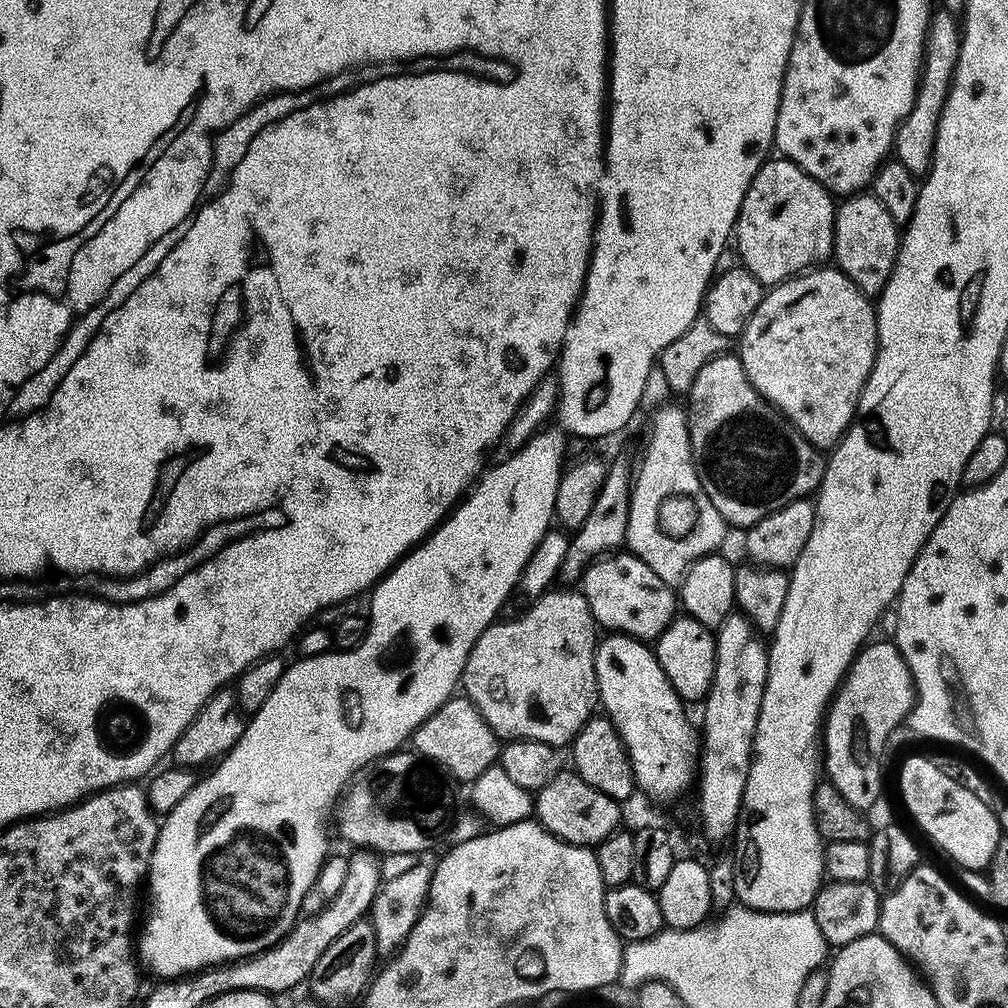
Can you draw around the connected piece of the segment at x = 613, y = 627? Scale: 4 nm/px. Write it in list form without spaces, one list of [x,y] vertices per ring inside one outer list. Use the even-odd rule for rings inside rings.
[[[629,552],[600,555],[582,573],[582,591],[601,629],[612,634],[654,642],[678,615],[675,589],[655,574],[646,562]]]

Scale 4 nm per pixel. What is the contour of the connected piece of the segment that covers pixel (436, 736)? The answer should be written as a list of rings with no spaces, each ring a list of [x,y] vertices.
[[[463,694],[453,695],[416,731],[414,748],[425,761],[439,766],[449,777],[472,782],[488,767],[497,763],[501,741],[490,730],[480,711]]]

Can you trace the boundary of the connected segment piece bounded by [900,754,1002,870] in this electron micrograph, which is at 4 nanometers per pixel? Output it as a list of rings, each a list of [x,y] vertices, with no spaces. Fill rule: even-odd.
[[[914,754],[908,756],[908,761],[900,768],[900,796],[904,799],[904,808],[912,815],[912,820],[949,856],[952,860],[957,860],[964,870],[983,870],[987,868],[990,860],[989,853],[992,852],[993,845],[1000,842],[1000,824],[996,821],[996,816],[992,813],[992,808],[987,804],[983,795],[975,797],[968,795],[964,789],[956,787],[955,775],[951,771],[941,772],[937,767],[925,763]]]

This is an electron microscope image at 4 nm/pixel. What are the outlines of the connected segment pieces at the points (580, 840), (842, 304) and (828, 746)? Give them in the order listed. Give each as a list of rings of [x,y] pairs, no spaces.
[[[561,770],[534,796],[534,816],[545,830],[571,844],[601,844],[620,824],[621,801],[612,800],[602,790],[594,790],[574,770]]]
[[[816,266],[807,272],[800,273],[799,276],[769,287],[764,293],[758,310],[754,310],[750,322],[740,333],[738,343],[740,343],[738,355],[744,367],[744,373],[746,378],[750,378],[754,390],[764,395],[764,399],[775,406],[815,448],[828,450],[840,443],[840,437],[847,432],[853,416],[856,415],[856,404],[860,401],[860,392],[864,389],[864,384],[868,380],[868,375],[872,373],[872,367],[876,361],[876,310],[873,301],[865,296],[858,286],[854,286],[854,282],[850,282],[850,278],[846,278],[844,272],[835,266]]]
[[[865,643],[857,652],[826,709],[822,725],[822,768],[828,771],[827,783],[835,786],[850,806],[861,810],[868,810],[879,798],[880,755],[892,731],[907,721],[916,702],[916,683],[895,643],[872,643]]]

